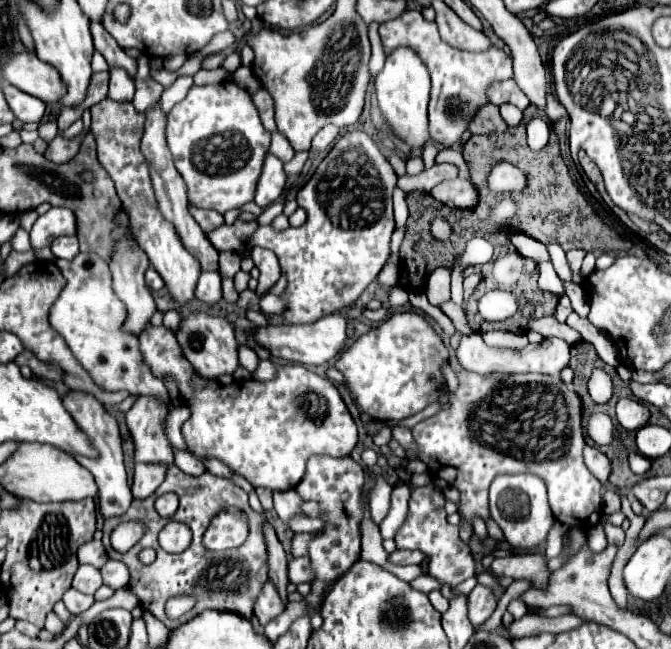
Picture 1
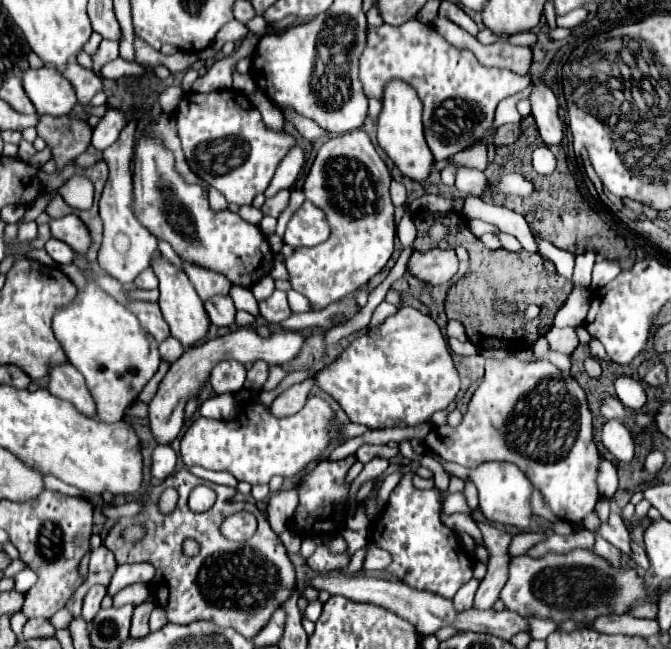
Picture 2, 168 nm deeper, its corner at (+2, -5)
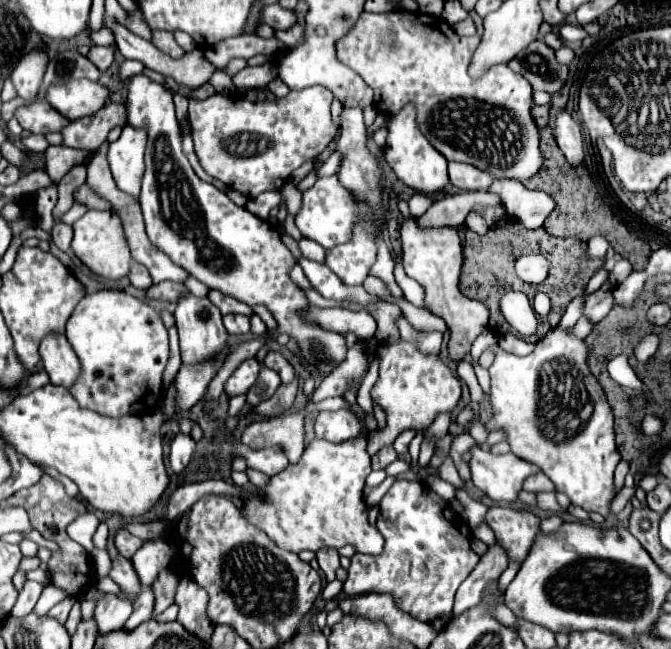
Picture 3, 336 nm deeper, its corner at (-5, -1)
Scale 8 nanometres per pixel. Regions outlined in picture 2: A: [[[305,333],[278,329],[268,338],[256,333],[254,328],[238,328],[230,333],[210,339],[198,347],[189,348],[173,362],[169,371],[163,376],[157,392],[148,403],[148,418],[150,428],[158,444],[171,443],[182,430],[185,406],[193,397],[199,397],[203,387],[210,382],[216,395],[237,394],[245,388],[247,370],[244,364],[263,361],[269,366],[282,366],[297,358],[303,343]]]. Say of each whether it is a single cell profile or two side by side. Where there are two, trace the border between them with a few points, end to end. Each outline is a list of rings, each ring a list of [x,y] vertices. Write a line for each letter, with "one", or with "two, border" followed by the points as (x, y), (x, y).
A: two, border (243, 364), (236, 359), (219, 362), (210, 371), (210, 381)

